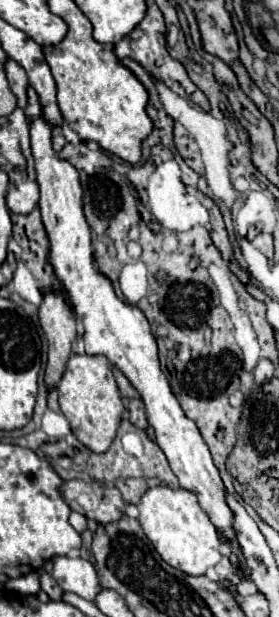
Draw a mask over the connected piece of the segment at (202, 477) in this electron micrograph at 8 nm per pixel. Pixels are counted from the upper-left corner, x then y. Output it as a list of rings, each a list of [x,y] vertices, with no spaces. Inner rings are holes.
[[[34,118],[30,124],[30,148],[34,156],[34,168],[36,168],[36,182],[40,188],[40,214],[44,228],[48,232],[50,250],[48,250],[48,262],[54,268],[54,274],[62,282],[74,316],[78,322],[82,322],[84,334],[84,346],[86,354],[102,354],[106,356],[122,374],[130,380],[130,384],[140,392],[140,398],[146,406],[148,424],[156,432],[156,442],[166,454],[172,472],[180,480],[180,488],[192,492],[198,498],[200,508],[208,514],[212,524],[230,538],[228,546],[232,550],[230,560],[232,566],[238,568],[244,562],[240,560],[240,548],[236,548],[236,534],[232,532],[232,512],[228,512],[228,506],[224,504],[224,484],[222,478],[212,462],[212,456],[208,452],[208,446],[204,444],[200,430],[196,424],[186,418],[182,412],[176,396],[170,390],[170,384],[160,370],[158,360],[158,346],[156,338],[150,330],[150,324],[144,316],[144,312],[138,306],[122,302],[112,282],[94,266],[92,246],[90,246],[90,228],[86,224],[84,212],[82,212],[82,186],[78,172],[72,164],[66,160],[60,160],[56,152],[52,152],[52,128],[46,120]]]

